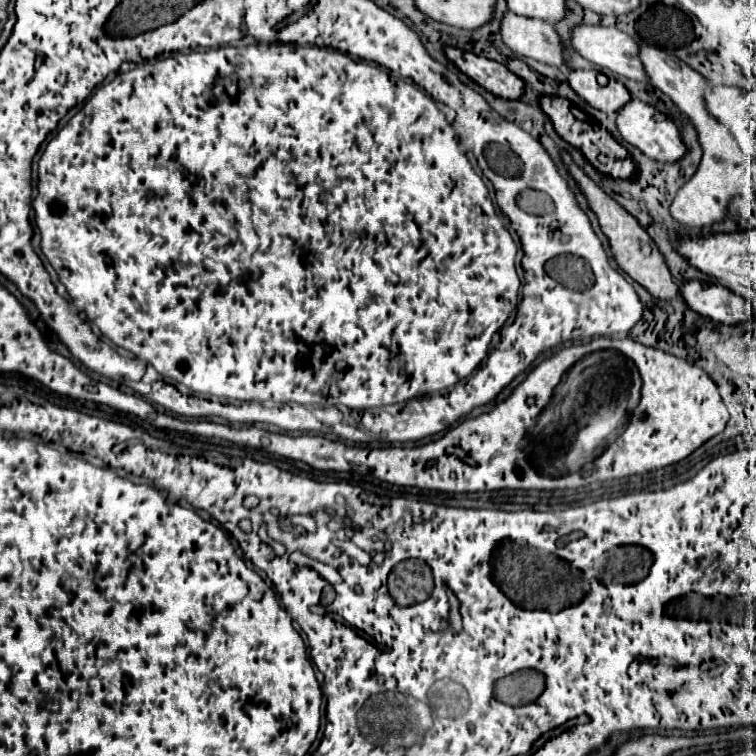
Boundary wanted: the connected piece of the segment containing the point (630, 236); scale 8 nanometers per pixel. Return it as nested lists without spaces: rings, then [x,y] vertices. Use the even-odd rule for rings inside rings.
[[[563,151],[563,161],[569,169],[569,173],[579,181],[579,187],[581,191],[585,193],[587,201],[589,201],[589,207],[595,211],[597,219],[599,219],[599,225],[603,229],[603,233],[609,237],[611,241],[611,251],[613,251],[613,257],[617,261],[617,265],[631,277],[635,279],[639,285],[643,285],[653,297],[657,299],[673,299],[679,295],[679,285],[673,281],[673,275],[669,271],[669,267],[665,265],[665,259],[663,255],[659,253],[657,245],[653,243],[653,239],[649,237],[649,233],[645,229],[641,229],[639,221],[627,213],[613,197],[609,197],[599,185],[595,185],[577,165],[571,163],[571,157]],[[647,247],[647,249],[645,249]]]

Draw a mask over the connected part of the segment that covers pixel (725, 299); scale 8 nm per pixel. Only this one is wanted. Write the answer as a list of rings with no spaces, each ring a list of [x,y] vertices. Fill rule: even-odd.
[[[687,281],[681,285],[681,295],[685,303],[697,311],[699,315],[707,315],[713,321],[725,323],[725,325],[737,325],[737,323],[751,323],[753,321],[753,307],[751,303],[735,295],[723,285],[705,285],[701,281]]]

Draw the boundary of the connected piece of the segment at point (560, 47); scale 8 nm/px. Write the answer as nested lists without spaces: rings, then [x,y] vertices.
[[[509,11],[501,23],[501,35],[503,43],[515,53],[561,69],[567,67],[565,45],[555,27],[547,21],[521,17]]]

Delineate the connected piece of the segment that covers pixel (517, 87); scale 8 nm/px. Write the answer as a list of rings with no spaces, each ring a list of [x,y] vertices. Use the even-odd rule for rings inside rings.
[[[455,47],[445,49],[449,61],[453,61],[467,77],[479,83],[483,89],[491,91],[503,99],[521,99],[525,93],[523,79],[515,77],[505,65],[499,65],[487,57],[479,57],[469,51],[461,51]]]

